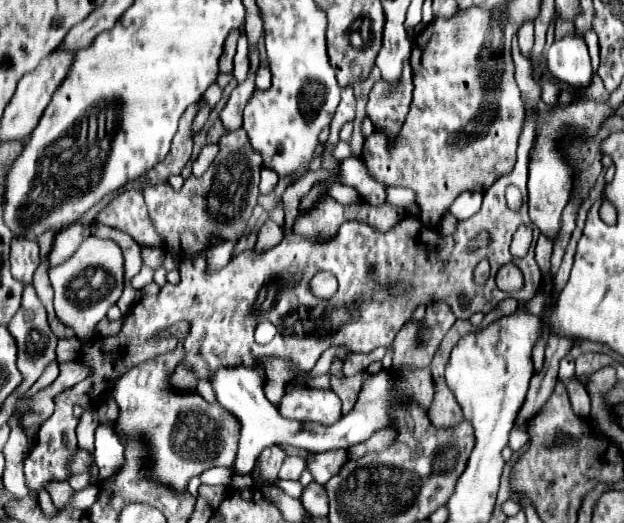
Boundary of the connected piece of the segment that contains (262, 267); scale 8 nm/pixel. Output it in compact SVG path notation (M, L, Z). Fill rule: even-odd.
M526 106L526 122L524 122L524 130L520 134L520 142L518 142L518 160L516 166L512 170L512 174L506 174L504 178L498 178L492 188L488 188L484 192L484 204L480 208L478 214L474 214L472 218L464 220L458 224L458 230L452 236L442 238L436 230L424 228L416 218L404 218L400 220L390 232L382 234L372 230L370 226L362 224L362 222L344 222L336 234L336 238L332 238L330 242L318 244L318 242L308 242L296 234L290 234L288 238L284 238L278 246L274 246L272 250L266 252L258 252L258 250L244 250L240 256L236 256L234 260L228 262L228 266L224 266L222 270L214 272L214 274L206 274L206 262L204 258L192 256L180 262L180 282L176 286L164 286L160 288L158 294L154 296L142 296L142 300L128 312L124 326L118 334L114 336L106 336L106 338L96 338L92 342L88 342L86 346L82 346L82 356L80 362L84 366L90 368L88 378L84 378L82 382L78 382L72 388L62 390L60 394L56 394L54 404L56 410L54 414L42 422L38 434L36 434L36 444L32 446L30 454L24 460L24 476L26 476L26 486L30 490L44 490L44 486L48 482L68 482L72 472L68 470L68 464L72 460L72 454L78 450L78 440L76 440L76 428L80 424L80 418L74 416L74 404L82 404L82 410L94 410L98 408L98 402L92 394L94 386L114 386L116 378L120 378L120 374L124 374L124 370L128 370L128 366L138 366L140 362L148 360L148 358L156 358L160 354L166 352L174 352L178 342L176 340L160 340L160 342L152 342L150 334L156 334L158 330L166 328L168 324L176 322L176 320L190 320L190 334L184 340L184 360L174 368L174 372L170 374L170 382L176 388L184 388L184 390L192 390L196 388L198 380L210 380L210 376L218 370L218 366L248 366L252 370L260 370L264 374L264 386L268 382L266 378L266 368L256 366L256 358L262 356L278 356L278 358L286 358L290 360L296 368L300 370L312 370L316 360L322 356L324 350L332 348L332 346L348 346L352 352L372 352L378 346L388 346L394 336L398 334L398 330L412 318L414 310L420 304L426 304L428 300L444 300L450 304L450 308L454 310L454 314L458 318L470 318L470 314L474 312L490 312L498 302L502 302L506 298L506 292L500 292L494 276L496 270L506 264L512 262L514 256L510 254L510 242L512 242L512 234L516 232L516 228L520 224L530 224L532 228L536 228L530 218L528 218L528 204L526 204L526 196L528 196L528 162L530 162L530 150L534 144L534 136L536 136L536 120L538 120L538 112L530 106ZM514 184L522 190L524 196L524 204L520 208L520 212L512 212L506 206L506 198L504 192L506 188ZM480 232L488 232L488 244L480 246L476 250L468 250L468 242L472 242ZM414 240L440 240L438 248L434 250L432 246L424 246L424 244L416 244ZM482 258L488 258L490 262L490 278L486 280L486 284L478 284L474 280L474 268L478 266L478 262ZM368 264L376 264L378 266L378 280L374 284L368 284L366 280L366 268ZM318 270L328 270L338 278L338 292L330 298L330 300L316 300L310 292L308 292L308 280L318 272ZM262 318L270 320L276 326L276 336L272 342L268 344L258 344L254 342L254 330L256 324L262 322Z

